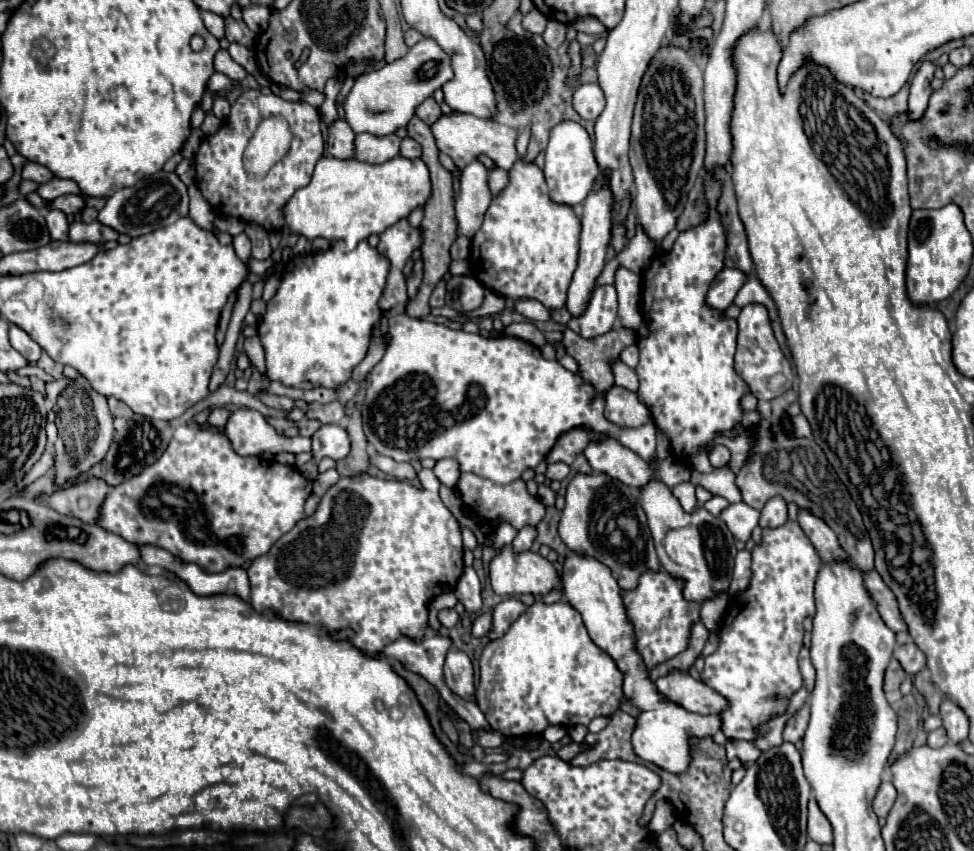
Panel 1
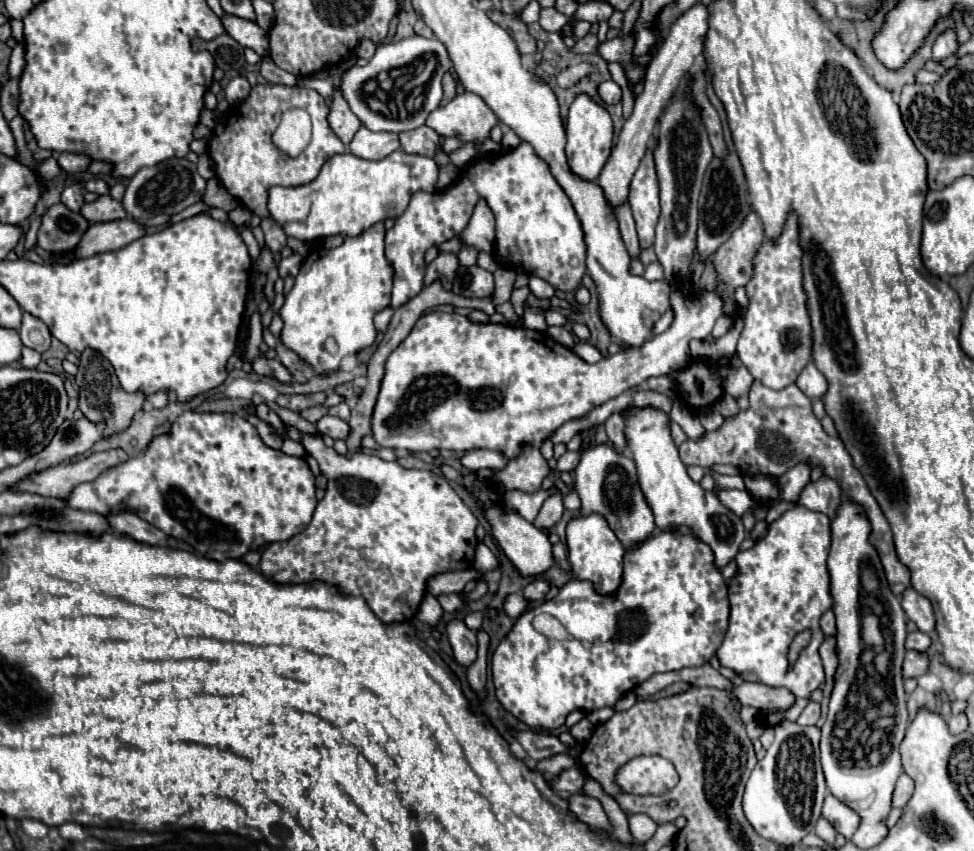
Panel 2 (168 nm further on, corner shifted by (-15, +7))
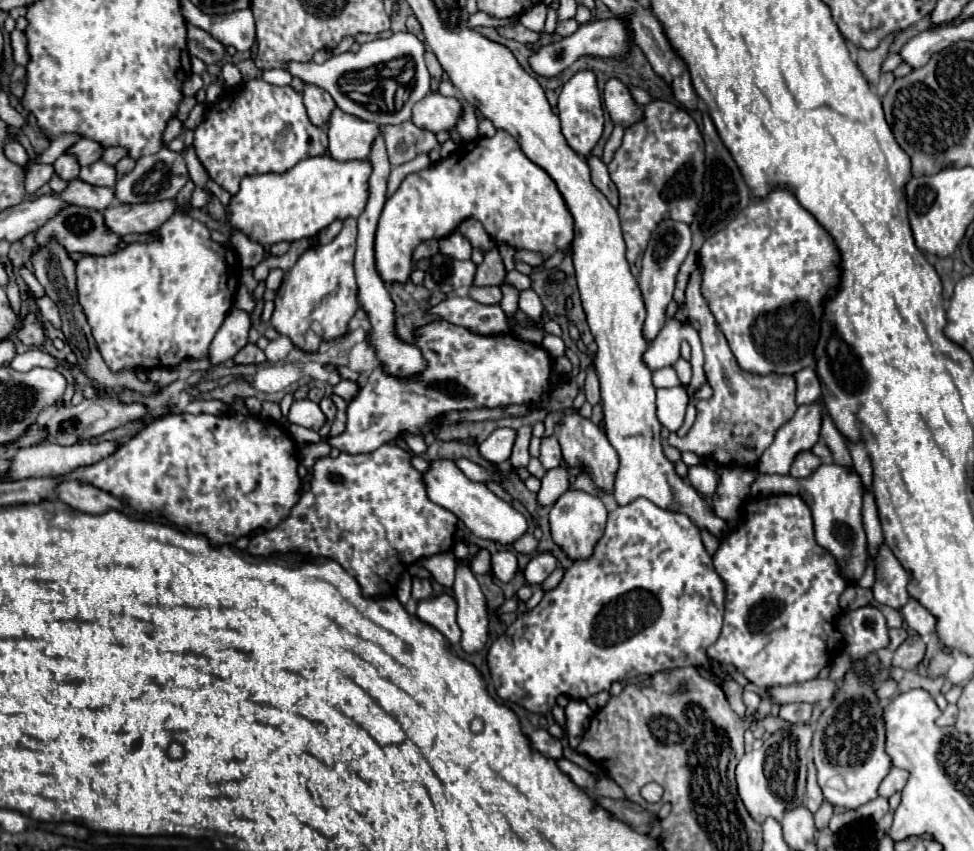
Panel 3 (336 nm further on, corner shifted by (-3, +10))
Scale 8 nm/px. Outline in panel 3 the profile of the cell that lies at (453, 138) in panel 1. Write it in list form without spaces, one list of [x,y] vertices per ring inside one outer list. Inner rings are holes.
[[[440,92],[424,96],[416,106],[412,108],[412,122],[424,130],[440,132],[440,130],[452,130],[462,114],[462,104],[458,98],[442,96]]]

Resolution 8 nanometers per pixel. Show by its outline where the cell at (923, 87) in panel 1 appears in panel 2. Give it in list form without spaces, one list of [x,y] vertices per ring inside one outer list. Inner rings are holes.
[[[946,31],[942,35],[938,35],[936,43],[934,43],[934,49],[932,49],[932,61],[940,63],[942,59],[954,55],[958,49],[958,43],[956,43],[956,33],[954,31]]]

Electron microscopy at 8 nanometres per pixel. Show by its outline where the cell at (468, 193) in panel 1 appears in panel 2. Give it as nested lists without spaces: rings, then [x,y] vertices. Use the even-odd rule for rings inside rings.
[[[484,199],[476,203],[470,223],[460,233],[460,239],[466,245],[476,247],[478,251],[488,251],[488,253],[494,251],[494,213]]]

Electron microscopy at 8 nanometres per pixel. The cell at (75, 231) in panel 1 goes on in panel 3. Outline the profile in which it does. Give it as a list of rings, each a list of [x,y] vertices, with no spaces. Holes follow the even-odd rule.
[[[74,178],[68,182],[68,188],[60,192],[60,198],[74,206],[104,210],[110,206],[110,202],[114,198],[114,190],[104,188],[104,186],[92,186],[88,182],[82,182],[80,178]]]

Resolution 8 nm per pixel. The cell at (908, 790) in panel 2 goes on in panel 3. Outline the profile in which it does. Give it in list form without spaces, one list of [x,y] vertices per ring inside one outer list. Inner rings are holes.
[[[892,766],[888,776],[882,780],[882,784],[878,788],[878,794],[890,798],[894,792],[900,792],[906,786],[906,780],[908,780],[908,772],[902,770],[902,768],[894,768]]]

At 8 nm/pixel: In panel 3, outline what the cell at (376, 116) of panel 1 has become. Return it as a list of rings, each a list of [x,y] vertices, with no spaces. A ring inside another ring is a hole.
[[[396,32],[386,40],[374,40],[360,46],[360,52],[344,52],[336,54],[324,64],[316,62],[288,62],[288,72],[298,76],[304,82],[316,84],[330,92],[336,106],[344,112],[358,116],[362,120],[374,122],[380,128],[386,124],[402,124],[410,120],[412,106],[422,100],[430,92],[430,74],[424,64],[424,44],[410,32]],[[386,48],[386,58],[384,50]],[[364,50],[364,60],[360,60],[360,52]],[[364,62],[366,68],[360,66]]]

